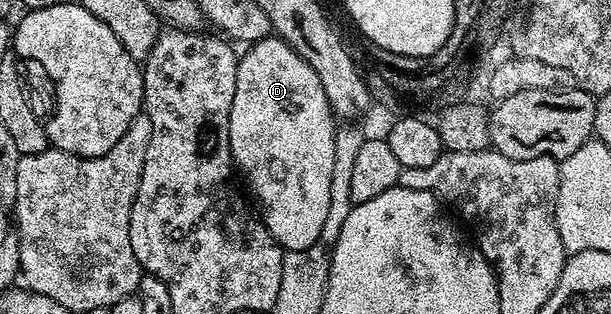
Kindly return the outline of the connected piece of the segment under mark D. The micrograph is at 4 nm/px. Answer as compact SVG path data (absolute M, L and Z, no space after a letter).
M271 36L253 43L247 50L250 51L246 55L243 53L238 59L236 96L232 99L230 114L230 144L233 165L241 173L242 170L246 173L246 182L250 185L251 192L258 197L259 204L262 205L260 217L265 222L270 235L277 240L283 251L312 248L312 244L316 244L316 240L320 236L320 228L324 228L324 219L328 217L328 195L332 188L332 160L334 159L334 136L336 133L334 111L330 108L330 101L324 92L324 84L320 82L320 76L283 38Z

